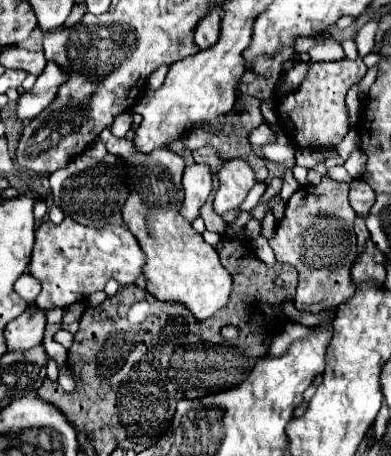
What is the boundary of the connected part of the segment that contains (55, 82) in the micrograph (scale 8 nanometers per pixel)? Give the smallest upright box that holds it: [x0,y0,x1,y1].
[16,61,64,121]

